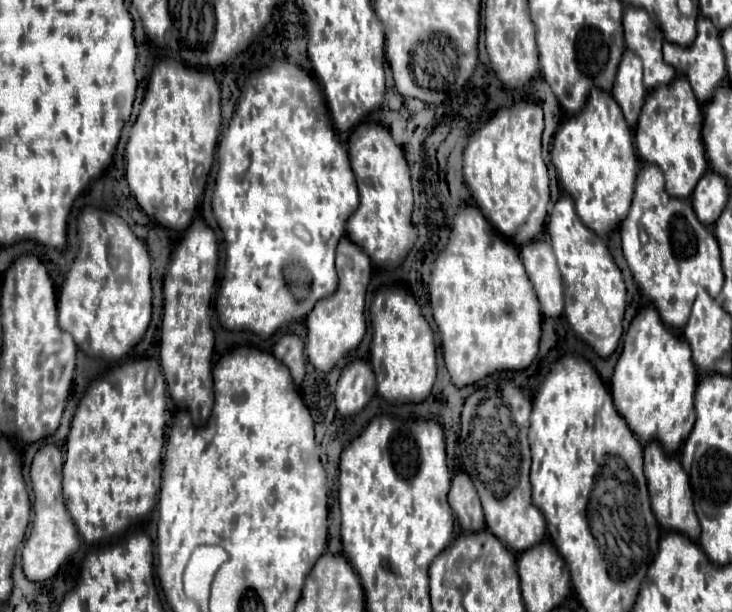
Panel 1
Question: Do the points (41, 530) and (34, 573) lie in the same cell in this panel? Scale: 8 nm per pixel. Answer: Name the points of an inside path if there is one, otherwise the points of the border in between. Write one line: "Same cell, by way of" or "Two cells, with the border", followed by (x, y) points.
Same cell, by way of (33, 551)

